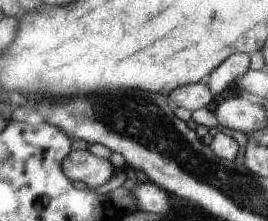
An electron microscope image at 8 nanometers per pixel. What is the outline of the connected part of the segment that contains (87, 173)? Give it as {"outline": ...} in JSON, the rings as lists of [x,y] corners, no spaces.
{"outline":[[[70,150],[63,159],[64,175],[72,181],[83,181],[88,188],[106,183],[117,169],[109,159],[98,157],[87,150]]]}

